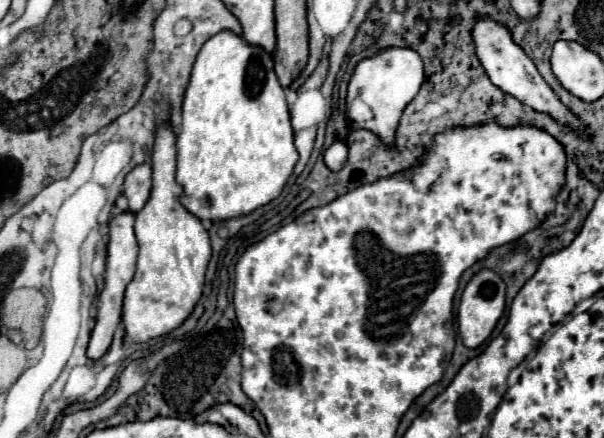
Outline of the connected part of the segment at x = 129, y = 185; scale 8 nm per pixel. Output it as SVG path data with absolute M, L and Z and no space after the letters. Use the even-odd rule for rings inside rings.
M137 164L123 182L123 194L129 200L129 210L139 212L151 194L151 164Z

